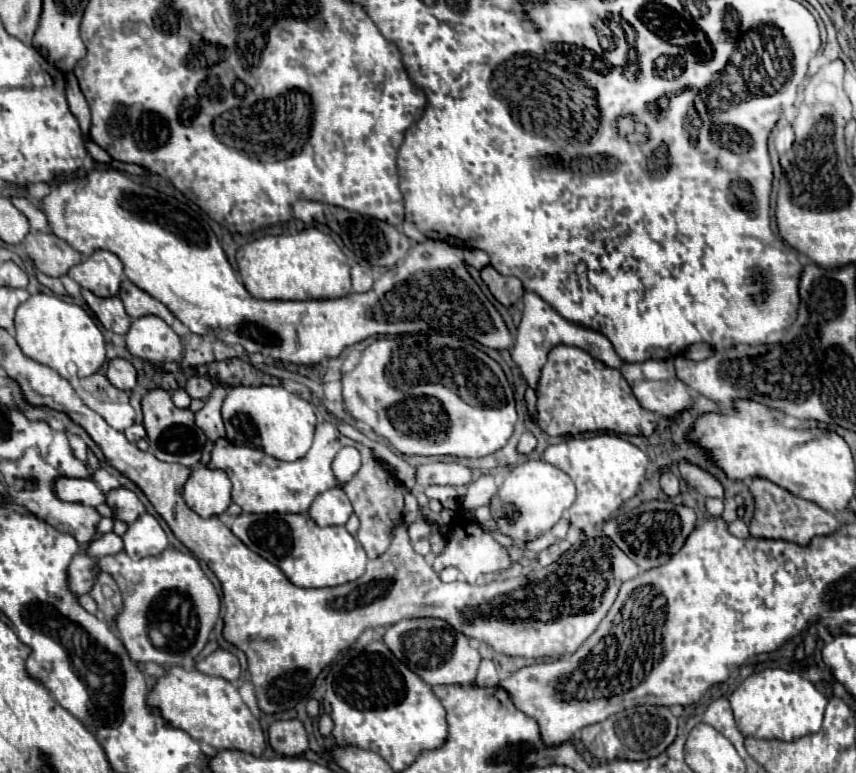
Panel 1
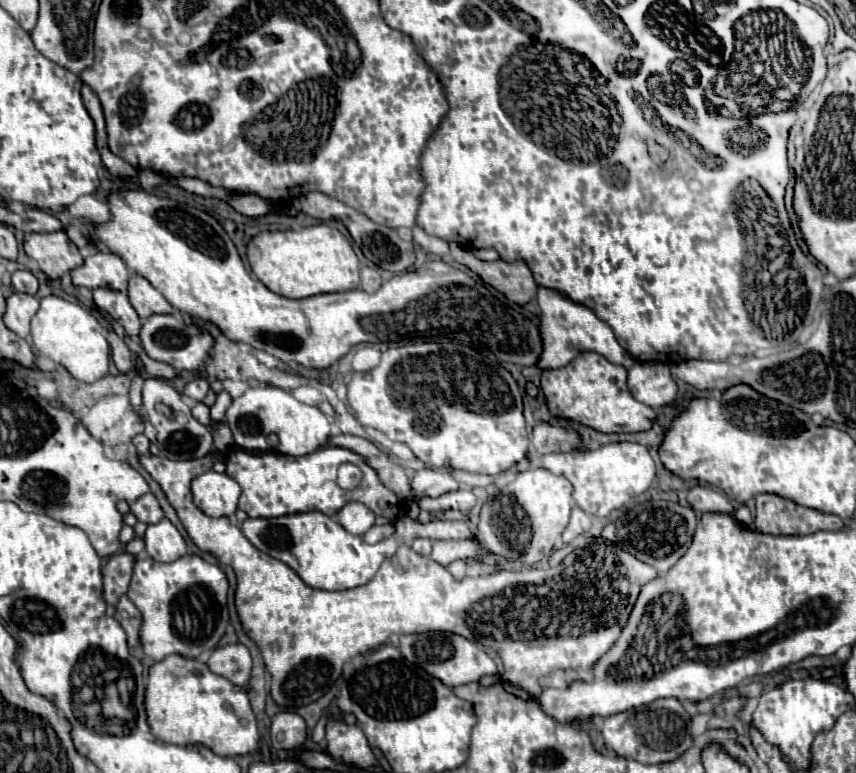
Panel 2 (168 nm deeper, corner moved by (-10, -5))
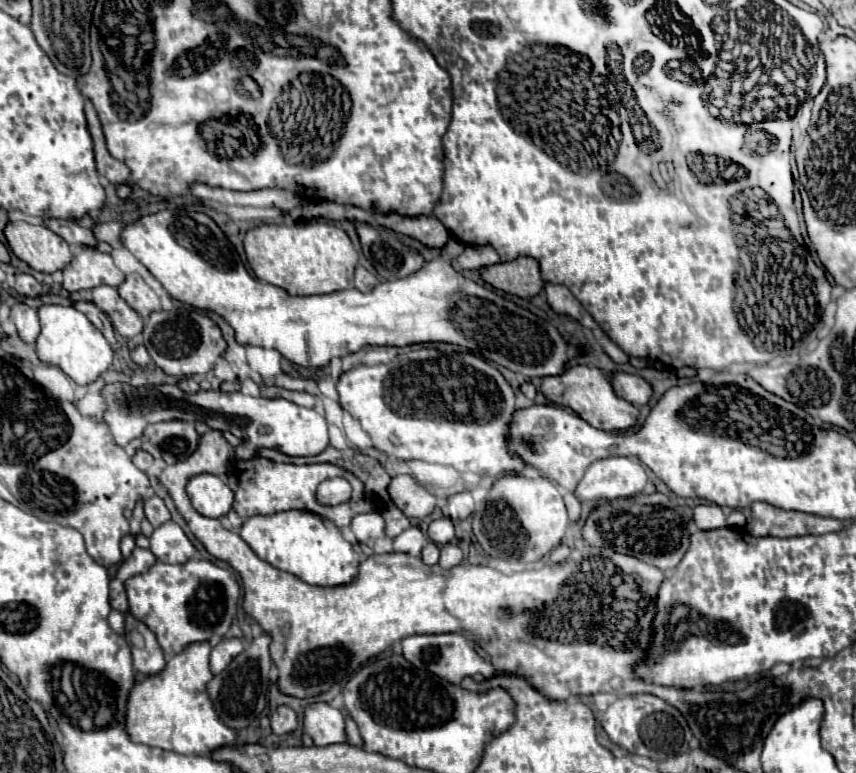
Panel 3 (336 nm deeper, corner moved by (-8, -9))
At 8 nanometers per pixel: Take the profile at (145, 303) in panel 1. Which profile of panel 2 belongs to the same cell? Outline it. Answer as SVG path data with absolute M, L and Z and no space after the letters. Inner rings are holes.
M138 274L130 276L128 298L142 320L146 320L152 314L172 314L174 312L174 308L166 302L166 298L146 278Z

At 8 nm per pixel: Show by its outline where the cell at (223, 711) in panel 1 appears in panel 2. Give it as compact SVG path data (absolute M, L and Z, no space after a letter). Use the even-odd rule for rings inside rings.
M168 656L148 674L146 714L152 734L170 744L204 744L220 756L244 756L260 750L260 732L244 688L212 674L206 664Z

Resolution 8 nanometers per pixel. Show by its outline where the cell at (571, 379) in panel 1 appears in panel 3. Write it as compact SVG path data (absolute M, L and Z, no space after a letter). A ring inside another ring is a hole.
M582 364L572 366L560 376L544 378L542 380L542 392L552 404L570 406L590 426L606 430L606 432L628 430L636 424L636 418L638 418L638 408L614 394L612 384L610 384L610 376L600 368L588 368Z

